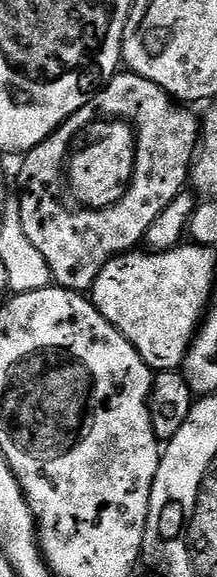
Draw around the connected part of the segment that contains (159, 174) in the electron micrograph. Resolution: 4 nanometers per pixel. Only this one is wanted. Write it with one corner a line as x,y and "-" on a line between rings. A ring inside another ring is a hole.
124,70
107,82
106,87
98,92
94,102
77,109
77,113
70,115
56,131
49,133
49,137
45,137
41,145
22,156
23,164
19,167
17,226
22,229
25,237
29,237
33,249
37,249
41,257
45,257
45,265
49,265
54,286
64,287
66,291
90,292
93,281
97,281
97,275
101,273
103,266
113,257
136,250
146,240
149,225
153,225
153,220
163,212
165,205
169,205
173,197
184,194
191,177
191,164
195,161
195,149
199,146
201,119
191,111
194,110
190,106
172,99
169,93
165,93
161,85
153,85
153,81
-
97,116
126,121
135,128
135,168
131,183
122,199
118,199
111,207
98,209
76,205
65,186
65,164
69,152
83,132
96,122

